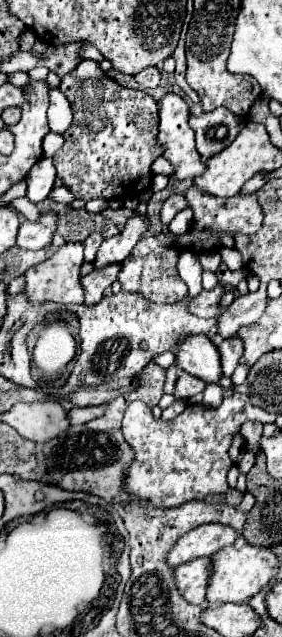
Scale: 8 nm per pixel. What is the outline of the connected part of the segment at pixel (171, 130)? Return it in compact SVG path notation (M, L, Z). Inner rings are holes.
M168 93L162 101L158 101L158 113L160 113L160 131L158 131L158 145L162 147L162 157L166 157L172 167L174 167L174 175L172 179L176 181L182 181L182 179L194 179L198 175L202 175L206 171L206 163L202 161L200 153L196 151L196 145L194 145L194 129L190 129L188 125L188 119L190 119L190 107L188 103L176 95L176 93Z

